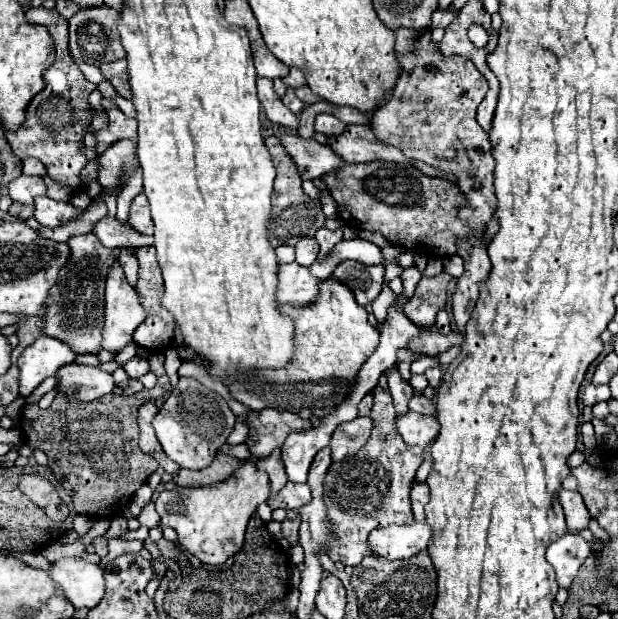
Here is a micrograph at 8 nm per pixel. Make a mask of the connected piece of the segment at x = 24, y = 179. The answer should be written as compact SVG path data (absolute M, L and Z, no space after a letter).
M20 174L18 178L14 178L8 188L8 196L16 202L22 202L22 204L32 204L32 200L44 192L46 192L46 186L44 186L42 178L40 176L26 176L26 174Z

